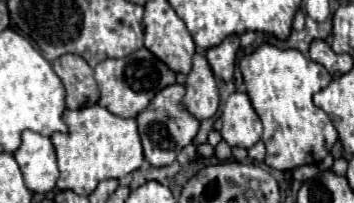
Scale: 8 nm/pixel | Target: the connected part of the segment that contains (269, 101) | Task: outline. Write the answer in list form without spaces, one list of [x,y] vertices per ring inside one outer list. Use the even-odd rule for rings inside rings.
[[[263,44],[239,62],[249,100],[263,122],[267,146],[265,164],[275,170],[293,170],[303,164],[319,164],[337,142],[337,130],[329,116],[313,104],[313,94],[331,82],[325,66],[311,62],[299,50],[279,50]]]

